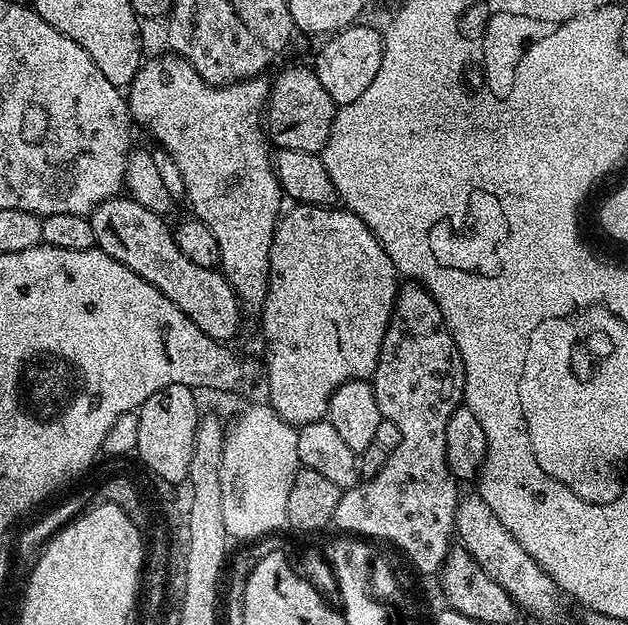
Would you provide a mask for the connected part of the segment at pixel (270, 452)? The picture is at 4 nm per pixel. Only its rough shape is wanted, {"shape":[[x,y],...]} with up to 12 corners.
{"shape":[[266,402],[229,425],[227,537],[287,527],[298,428]]}

